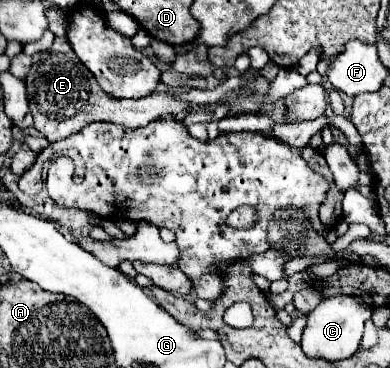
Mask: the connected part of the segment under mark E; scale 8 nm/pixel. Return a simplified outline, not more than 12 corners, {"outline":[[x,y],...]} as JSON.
{"outline":[[67,39],[33,57],[33,123],[49,143],[95,121],[135,129],[197,111],[181,91],[105,95]]}

